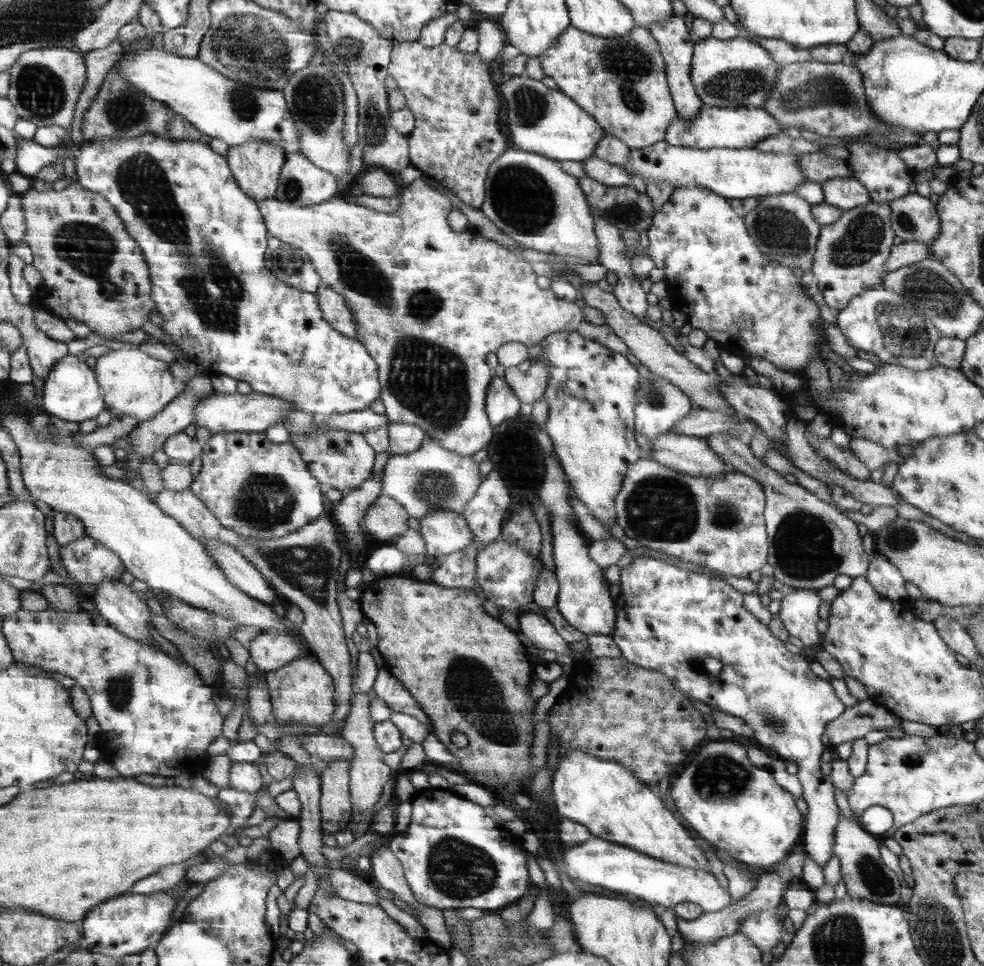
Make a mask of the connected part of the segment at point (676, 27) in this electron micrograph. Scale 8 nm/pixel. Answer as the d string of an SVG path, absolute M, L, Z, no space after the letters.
M675 14L669 15L664 21L651 23L647 28L649 34L656 39L657 46L662 56L664 56L664 73L667 75L668 90L672 95L672 102L675 104L676 114L683 120L696 117L697 111L703 106L699 97L695 94L692 82L689 78L691 67L692 43L689 40L687 26L683 18Z

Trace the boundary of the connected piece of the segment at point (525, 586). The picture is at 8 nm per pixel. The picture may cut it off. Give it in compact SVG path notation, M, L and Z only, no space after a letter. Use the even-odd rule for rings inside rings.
M499 537L493 543L481 547L475 557L476 585L482 590L481 594L496 606L502 606L520 616L520 606L531 602L531 592L536 588L536 578L543 567L539 557L529 556L522 548L505 543Z

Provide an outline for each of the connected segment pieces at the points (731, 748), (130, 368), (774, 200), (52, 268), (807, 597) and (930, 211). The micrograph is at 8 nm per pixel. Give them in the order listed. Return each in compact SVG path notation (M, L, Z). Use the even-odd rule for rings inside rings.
M710 740L697 748L697 754L669 779L669 794L675 809L695 832L709 845L727 852L735 860L756 866L763 871L773 870L801 838L801 814L795 808L793 796L779 788L767 768L755 768L745 758L745 750L730 740Z
M122 348L105 352L97 358L95 371L109 410L112 413L134 416L140 422L153 418L182 394L177 392L175 378L169 372L169 364L140 348Z
M795 192L762 197L756 206L744 216L744 225L748 234L755 240L756 246L773 262L789 268L810 270L816 250L816 240L820 226L811 215L811 205Z
M73 182L61 191L37 192L30 188L22 194L22 199L27 217L24 240L33 249L33 266L41 272L44 280L43 290L38 296L39 307L63 321L67 318L81 321L102 338L113 339L142 330L150 322L151 312L157 310L151 272L143 256L144 250L129 234L115 205L102 194L87 190L79 182Z
M788 589L780 599L777 618L781 620L789 636L797 638L805 646L819 642L815 624L819 620L819 596L811 590Z
M915 193L888 202L889 222L903 241L930 246L940 226L936 207L928 198Z

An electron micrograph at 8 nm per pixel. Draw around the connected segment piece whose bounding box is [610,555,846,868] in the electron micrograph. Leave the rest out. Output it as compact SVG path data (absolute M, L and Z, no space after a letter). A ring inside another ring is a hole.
M641 555L631 559L631 562L621 568L619 571L620 592L614 600L616 611L615 629L610 637L617 645L617 648L621 651L621 656L627 661L633 663L635 666L644 667L645 670L655 670L665 675L665 678L669 679L669 682L673 683L673 686L677 687L683 694L689 695L690 700L699 700L703 702L711 709L718 710L719 712L740 718L747 728L751 729L753 733L753 739L759 747L765 747L773 750L779 755L779 759L783 762L794 762L797 766L797 779L799 779L802 787L802 799L807 805L807 814L805 815L804 824L804 851L810 856L811 860L815 861L820 868L832 857L833 835L834 826L837 820L839 820L839 810L835 806L835 800L833 800L833 788L831 788L831 780L823 780L823 774L819 772L819 756L823 752L823 742L821 742L821 734L823 734L823 728L826 727L829 721L835 720L846 708L837 699L833 688L829 684L829 680L820 679L816 674L813 674L812 670L809 670L809 662L805 662L803 657L797 656L797 653L791 654L783 648L783 641L779 642L763 624L757 622L757 618L753 618L753 614L749 614L743 604L741 604L741 594L735 592L729 584L725 584L725 581L721 579L715 580L715 577L706 575L705 573L697 573L689 571L688 569L679 568L675 565L665 563L660 559ZM705 658L715 658L721 662L721 668L719 674L711 674L703 667L703 660Z

